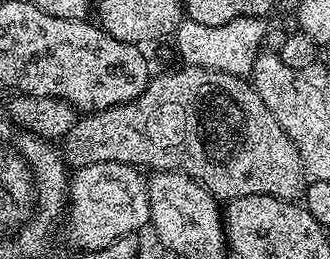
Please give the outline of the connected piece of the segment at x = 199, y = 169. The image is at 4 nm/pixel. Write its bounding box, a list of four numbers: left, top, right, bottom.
[60,65,308,201]

